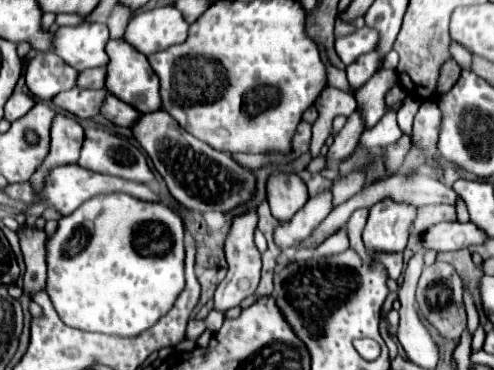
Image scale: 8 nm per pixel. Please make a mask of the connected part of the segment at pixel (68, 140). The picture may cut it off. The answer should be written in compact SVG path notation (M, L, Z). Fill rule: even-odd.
M58 112L52 120L50 154L40 166L40 170L36 170L36 174L30 178L30 184L34 186L34 190L40 190L40 186L44 184L44 174L48 168L58 164L72 164L78 160L82 140L84 140L84 130L78 124L78 120Z

